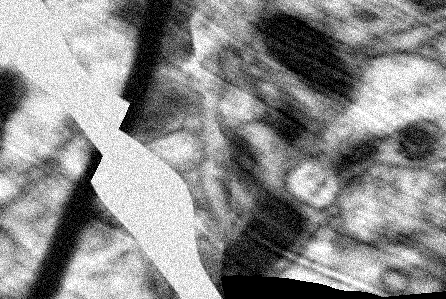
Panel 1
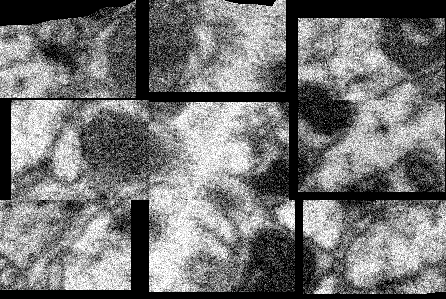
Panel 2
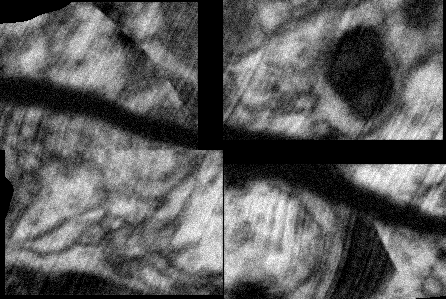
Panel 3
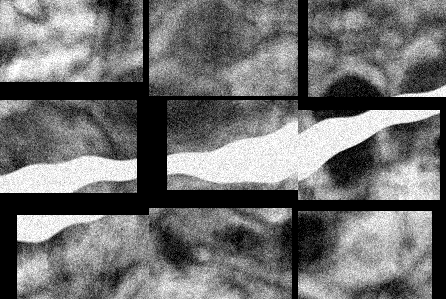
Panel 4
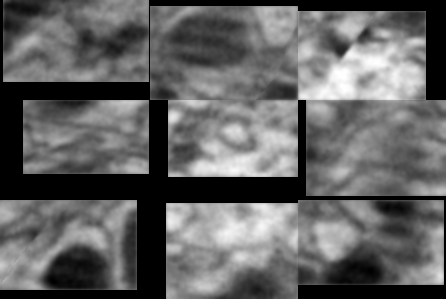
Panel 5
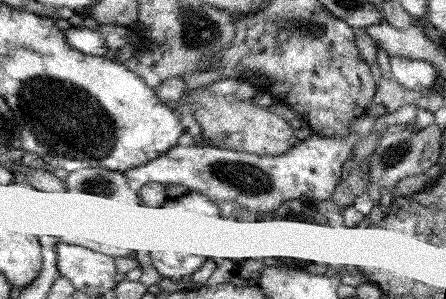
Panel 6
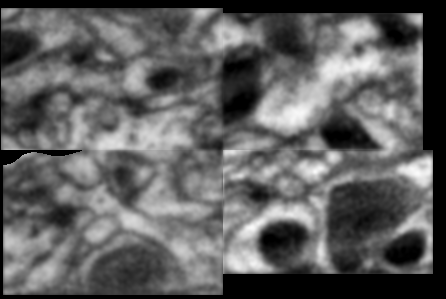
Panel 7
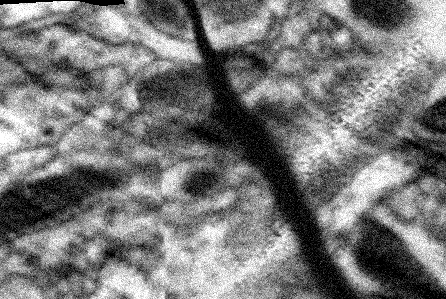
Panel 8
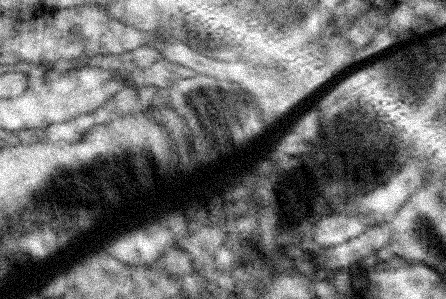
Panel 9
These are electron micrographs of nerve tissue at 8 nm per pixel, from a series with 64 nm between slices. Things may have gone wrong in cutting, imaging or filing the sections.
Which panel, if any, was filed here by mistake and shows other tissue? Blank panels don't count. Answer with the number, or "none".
6

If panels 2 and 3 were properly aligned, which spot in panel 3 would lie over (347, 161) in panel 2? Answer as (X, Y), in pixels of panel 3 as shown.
(379, 184)

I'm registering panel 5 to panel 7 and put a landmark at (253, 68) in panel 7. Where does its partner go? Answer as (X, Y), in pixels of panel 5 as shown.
(372, 270)

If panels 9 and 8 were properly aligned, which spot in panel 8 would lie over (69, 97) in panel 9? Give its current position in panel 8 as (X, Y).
(31, 122)

